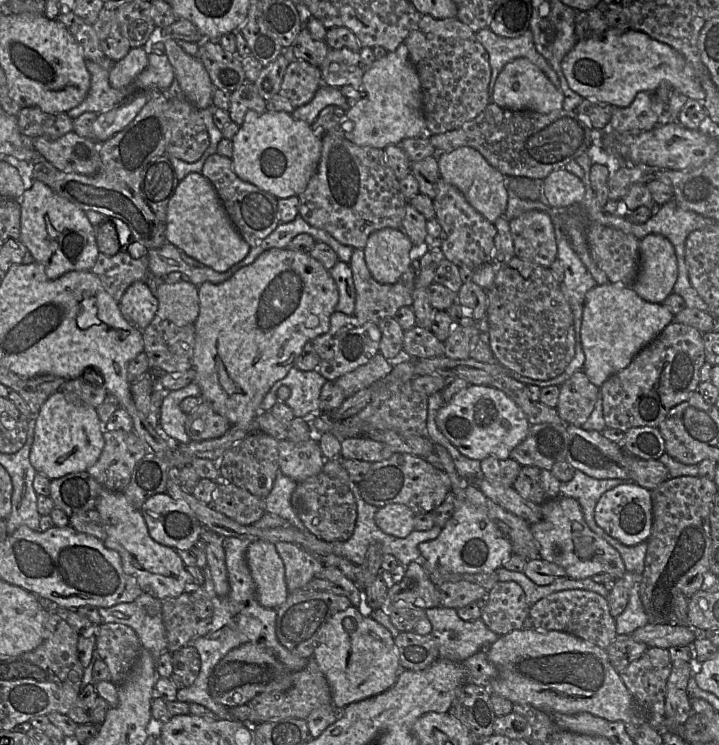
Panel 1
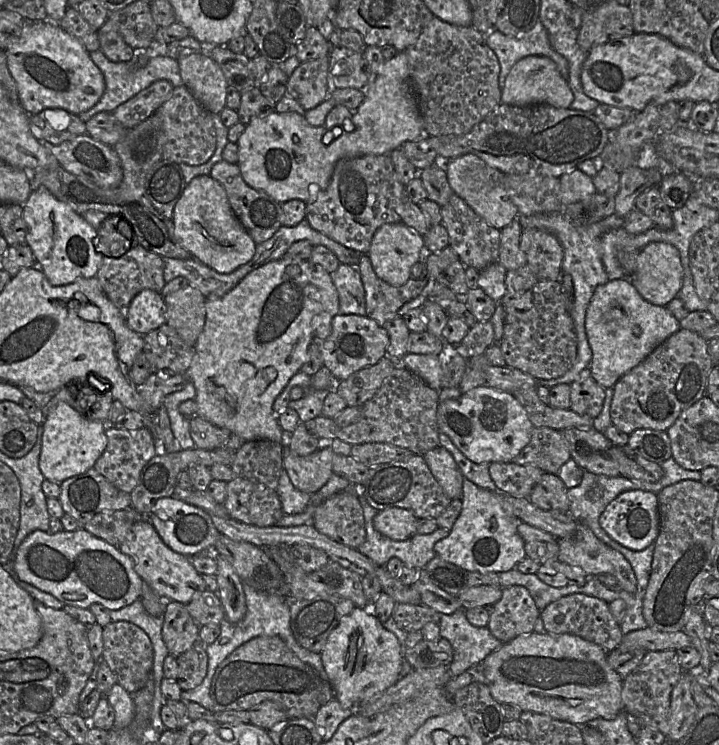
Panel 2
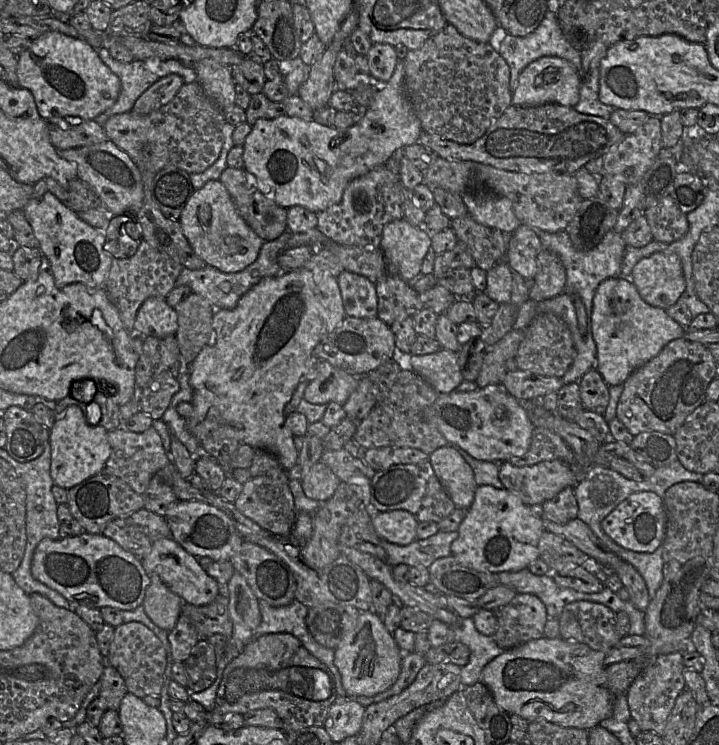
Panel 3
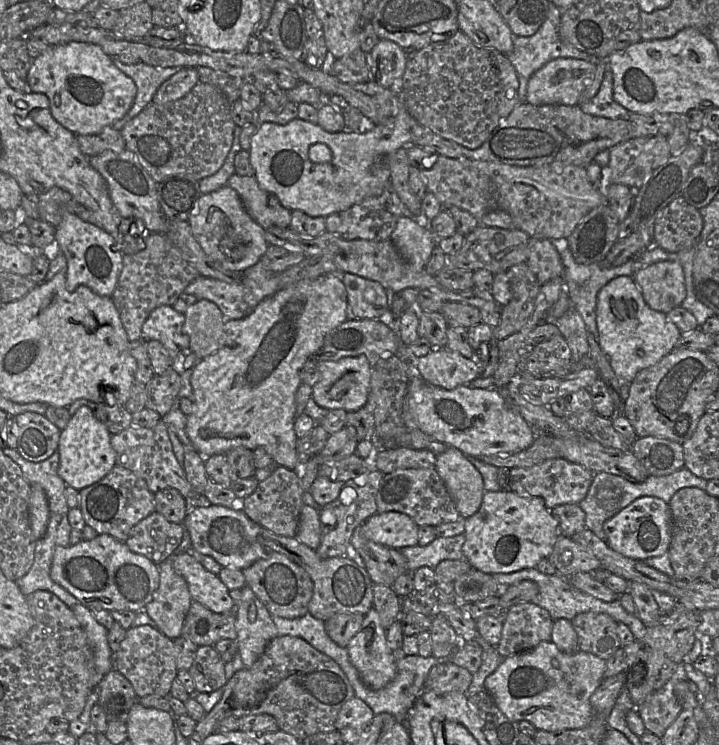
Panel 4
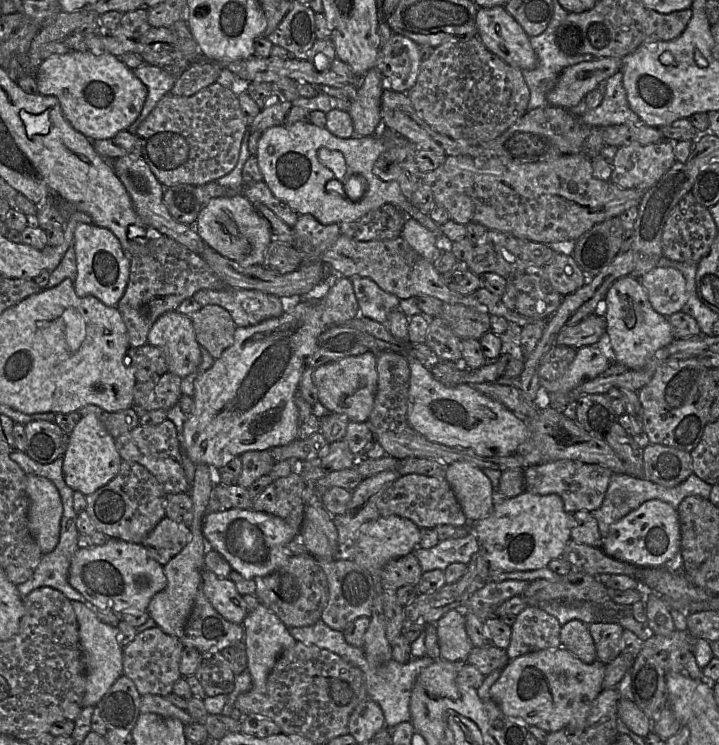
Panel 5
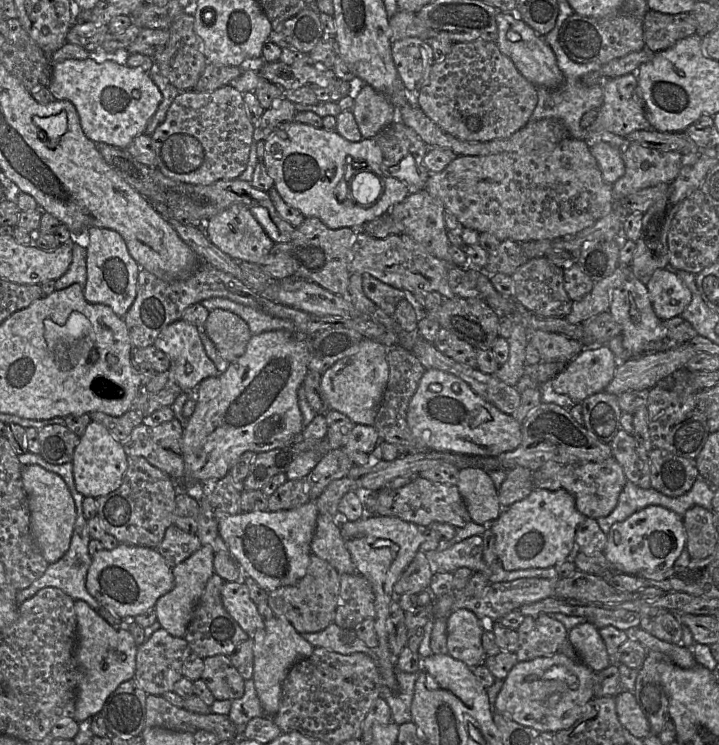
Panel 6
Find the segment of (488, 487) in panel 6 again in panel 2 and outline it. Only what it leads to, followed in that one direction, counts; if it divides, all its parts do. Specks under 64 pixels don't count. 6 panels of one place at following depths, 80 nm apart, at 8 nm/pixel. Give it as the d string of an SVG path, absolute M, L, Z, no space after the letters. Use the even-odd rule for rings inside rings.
M437 447L422 455L431 473L450 499L461 499L464 476L452 454L443 447Z

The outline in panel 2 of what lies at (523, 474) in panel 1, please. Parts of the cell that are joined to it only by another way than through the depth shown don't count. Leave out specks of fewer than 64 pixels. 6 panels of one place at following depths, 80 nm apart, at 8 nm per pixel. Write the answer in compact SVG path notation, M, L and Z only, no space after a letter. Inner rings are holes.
M545 472L533 487L528 500L543 510L570 513L567 491L568 488L556 474Z

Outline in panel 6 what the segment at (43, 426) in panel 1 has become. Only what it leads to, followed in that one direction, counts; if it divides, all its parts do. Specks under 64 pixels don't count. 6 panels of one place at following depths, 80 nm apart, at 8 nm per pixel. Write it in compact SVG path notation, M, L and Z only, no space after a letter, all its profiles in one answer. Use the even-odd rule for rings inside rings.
M92 420L80 437L71 463L77 491L84 497L98 498L120 487L128 467L128 455L102 424Z

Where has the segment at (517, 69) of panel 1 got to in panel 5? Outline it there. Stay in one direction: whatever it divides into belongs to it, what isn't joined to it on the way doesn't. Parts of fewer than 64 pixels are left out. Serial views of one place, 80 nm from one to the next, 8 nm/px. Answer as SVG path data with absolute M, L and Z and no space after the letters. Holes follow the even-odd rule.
M601 58L582 61L565 68L558 77L547 101L550 106L572 108L601 82L620 72L622 58Z

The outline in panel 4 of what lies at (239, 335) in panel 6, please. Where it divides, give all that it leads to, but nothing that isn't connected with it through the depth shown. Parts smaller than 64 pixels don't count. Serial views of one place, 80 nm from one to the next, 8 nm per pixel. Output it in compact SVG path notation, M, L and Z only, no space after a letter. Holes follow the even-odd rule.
M197 300L184 313L183 334L189 338L189 349L199 360L215 353L223 344L224 324L222 312L209 300Z

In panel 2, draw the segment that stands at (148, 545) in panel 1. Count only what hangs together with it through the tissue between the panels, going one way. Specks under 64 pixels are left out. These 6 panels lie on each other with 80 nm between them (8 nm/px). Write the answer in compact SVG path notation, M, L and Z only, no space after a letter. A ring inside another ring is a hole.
M148 519L136 522L118 549L132 559L134 569L145 585L167 601L187 605L197 592L207 590L203 575L196 571L189 557L167 546Z

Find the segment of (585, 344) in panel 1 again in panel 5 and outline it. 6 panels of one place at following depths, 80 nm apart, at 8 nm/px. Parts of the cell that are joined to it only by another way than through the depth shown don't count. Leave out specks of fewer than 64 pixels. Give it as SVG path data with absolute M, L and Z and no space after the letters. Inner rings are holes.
M633 275L618 279L609 288L604 300L604 317L606 349L613 362L629 369L644 368L659 349L675 339L667 317L652 308L645 289Z

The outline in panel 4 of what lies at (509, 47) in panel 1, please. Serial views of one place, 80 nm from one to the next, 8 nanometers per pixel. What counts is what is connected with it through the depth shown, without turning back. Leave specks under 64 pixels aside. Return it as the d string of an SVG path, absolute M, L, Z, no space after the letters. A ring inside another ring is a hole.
M550 3L548 16L539 30L529 37L514 37L513 49L507 54L507 58L513 64L519 79L519 98L524 102L527 85L531 76L546 63L557 58L575 58L584 61L593 61L597 57L581 51L571 45L565 44L559 34L562 10Z

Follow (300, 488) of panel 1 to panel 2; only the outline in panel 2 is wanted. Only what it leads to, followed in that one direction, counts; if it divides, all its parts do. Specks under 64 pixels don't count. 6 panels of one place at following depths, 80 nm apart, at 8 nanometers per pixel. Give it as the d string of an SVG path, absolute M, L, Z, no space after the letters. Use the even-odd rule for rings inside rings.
M346 490L327 498L315 508L312 526L332 540L355 549L366 539L361 504L354 493Z

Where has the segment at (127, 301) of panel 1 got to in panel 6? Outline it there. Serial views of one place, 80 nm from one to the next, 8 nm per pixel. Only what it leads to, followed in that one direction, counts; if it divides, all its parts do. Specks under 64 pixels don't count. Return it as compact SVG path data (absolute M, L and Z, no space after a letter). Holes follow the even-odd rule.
M180 319L165 327L153 346L165 353L170 360L169 375L181 393L189 393L206 378L219 375L213 361L207 356L198 327Z

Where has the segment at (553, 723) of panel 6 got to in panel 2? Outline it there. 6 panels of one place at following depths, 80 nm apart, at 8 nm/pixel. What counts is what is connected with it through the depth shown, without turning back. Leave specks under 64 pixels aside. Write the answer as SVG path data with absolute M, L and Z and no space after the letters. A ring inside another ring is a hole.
M532 632L504 643L483 661L486 684L494 700L517 706L522 711L546 714L554 719L584 726L593 719L614 719L624 710L623 679L608 665L607 652L600 646L571 634Z

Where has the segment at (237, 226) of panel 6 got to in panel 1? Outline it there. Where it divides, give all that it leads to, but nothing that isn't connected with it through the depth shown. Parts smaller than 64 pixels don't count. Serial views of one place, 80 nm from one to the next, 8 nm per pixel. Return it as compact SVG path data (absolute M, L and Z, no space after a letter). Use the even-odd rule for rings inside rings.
M192 172L180 180L167 205L166 239L186 255L216 272L226 272L251 250L225 211L218 194L201 173Z

